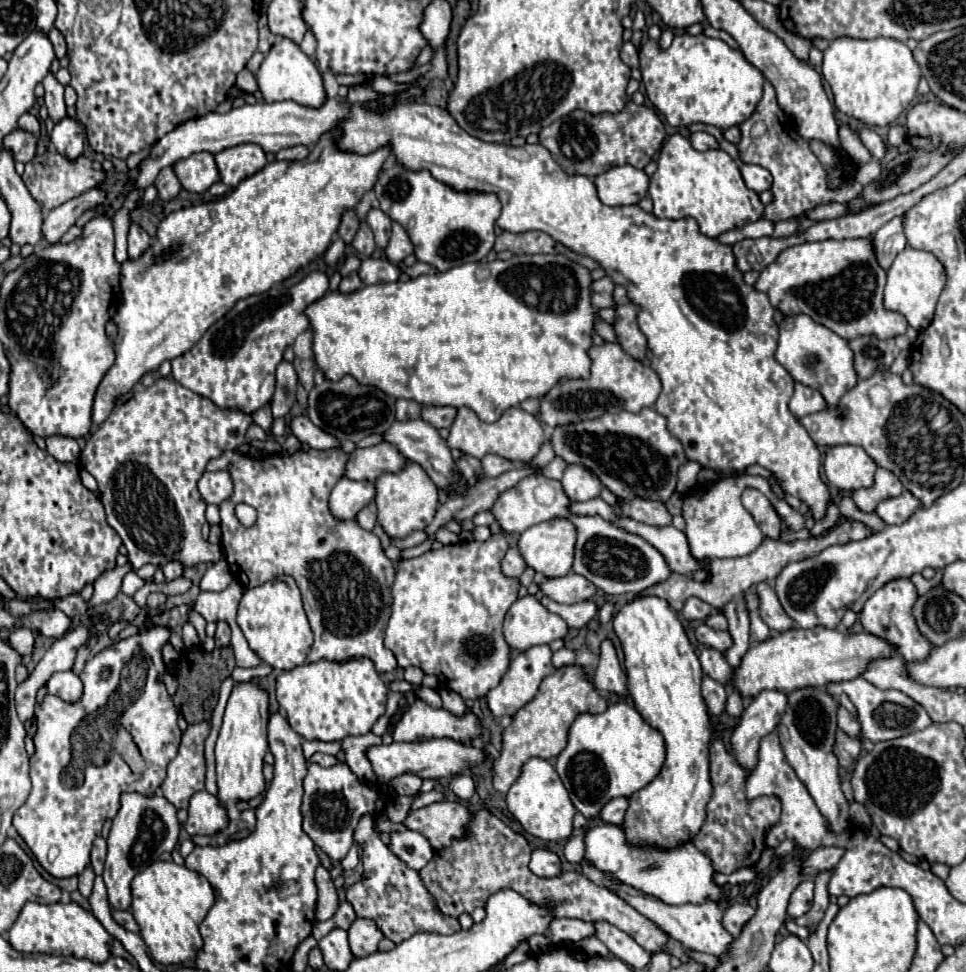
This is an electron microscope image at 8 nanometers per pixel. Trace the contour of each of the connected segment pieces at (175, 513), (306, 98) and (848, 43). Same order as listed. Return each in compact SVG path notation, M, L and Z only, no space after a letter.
M161 378L157 380L151 388L143 386L143 384L135 384L133 390L129 392L131 396L127 400L117 400L113 412L109 414L109 418L87 438L87 444L81 452L81 462L83 462L83 468L95 476L97 484L99 484L99 498L105 506L105 514L107 514L107 522L109 526L121 536L125 548L127 548L127 558L129 558L129 564L133 570L139 570L141 566L145 564L155 564L155 566L163 566L171 560L181 560L185 566L193 566L193 564L199 564L199 562L219 562L223 558L223 552L219 546L215 544L209 544L207 540L201 538L201 526L205 524L205 502L197 490L197 480L201 478L201 474L205 472L205 466L211 458L217 458L221 456L225 450L235 450L243 440L245 440L245 432L249 428L249 424L253 422L249 414L245 412L231 412L231 410L221 410L217 406L213 406L213 402L209 402L209 398L201 398L197 394L193 394L191 390L187 390L185 386L173 382L171 378Z
M287 38L279 40L269 50L265 60L261 62L261 68L257 72L257 84L259 84L259 90L261 90L265 102L293 100L293 102L297 102L301 106L319 108L327 100L325 88L323 88L323 78L321 78L317 66L295 42L289 42Z
M837 38L823 52L823 78L831 86L839 112L865 126L887 126L915 100L921 70L901 40Z

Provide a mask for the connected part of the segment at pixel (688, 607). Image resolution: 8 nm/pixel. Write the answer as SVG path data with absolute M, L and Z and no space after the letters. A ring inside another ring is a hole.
M689 598L689 602L685 602L681 614L687 620L705 620L707 616L711 616L713 608L707 602L701 602L699 598Z

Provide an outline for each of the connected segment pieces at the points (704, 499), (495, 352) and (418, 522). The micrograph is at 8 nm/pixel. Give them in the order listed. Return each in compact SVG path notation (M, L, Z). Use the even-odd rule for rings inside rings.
M745 474L741 478L727 478L727 480L717 480L711 486L703 488L703 496L695 496L695 494L687 494L683 498L683 506L681 506L681 516L685 518L685 536L689 542L689 550L691 556L695 560L707 560L707 558L731 558L731 556L745 556L753 550L757 550L757 546L763 542L763 532L759 530L759 526L755 524L755 520L751 518L751 514L745 510L741 503L741 492L751 486L751 488L761 488L761 492L765 492L771 498L771 504L775 506L779 518L785 522L789 530L801 530L805 526L805 516L797 510L791 508L785 500L777 498L769 480L763 476L751 476Z
M521 254L513 256L509 260L493 260L483 266L477 262L471 264L461 264L455 266L447 272L435 272L435 274L425 274L419 278L411 280L397 280L389 284L375 284L375 286L363 286L355 292L341 294L337 292L327 292L323 298L315 300L305 308L305 316L309 320L309 328L313 332L313 360L315 366L323 372L323 376L331 382L341 380L351 372L351 376L367 386L375 386L383 390L385 394L393 398L405 398L405 400L415 400L417 404L423 406L453 406L461 408L467 406L471 408L483 422L495 422L503 410L511 406L519 406L527 398L541 398L545 396L561 378L587 378L589 376L589 356L587 350L591 346L591 334L593 334L593 316L595 310L589 302L589 284L593 282L591 274L587 268L571 262L565 256L555 256L555 254Z
M407 462L405 470L397 472L397 474L383 474L381 478L377 478L377 508L379 508L379 516L377 522L381 524L381 528L387 532L389 538L399 540L409 536L411 532L417 530L425 530L429 526L429 522L433 520L437 506L439 506L439 492L437 486L431 482L431 478L425 474L425 470L421 470L421 466L417 462Z

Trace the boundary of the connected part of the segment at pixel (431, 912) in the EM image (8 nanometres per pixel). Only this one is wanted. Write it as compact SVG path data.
M371 814L361 816L353 832L353 840L361 846L361 862L365 868L365 880L359 880L347 890L347 900L353 904L357 916L375 920L381 932L395 944L401 944L419 932L455 934L461 930L455 918L445 918L435 910L435 902L429 898L425 886L421 886L419 874L415 870L409 870L409 866L405 866L399 858L393 858L389 848L379 840L375 832L375 818Z

